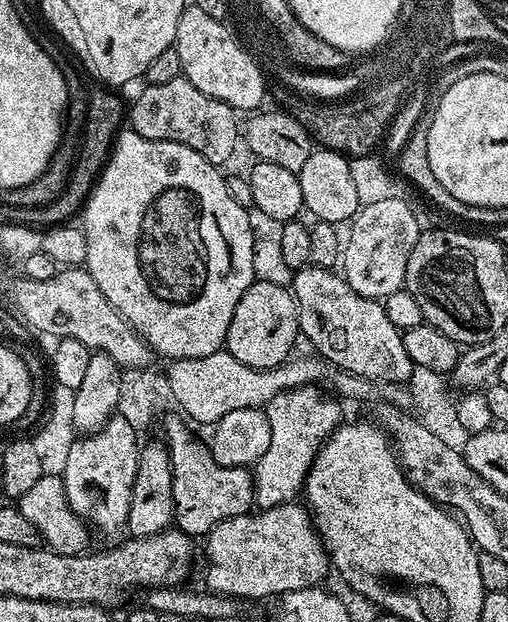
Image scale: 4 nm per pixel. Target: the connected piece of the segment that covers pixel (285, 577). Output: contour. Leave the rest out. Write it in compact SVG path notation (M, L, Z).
M291 502L275 508L251 511L244 516L228 518L220 522L204 537L210 565L206 568L205 587L220 596L233 596L246 600L262 600L265 596L280 598L285 592L317 588L326 575L331 575L330 556L322 545L322 537L315 528L313 519L301 503Z

